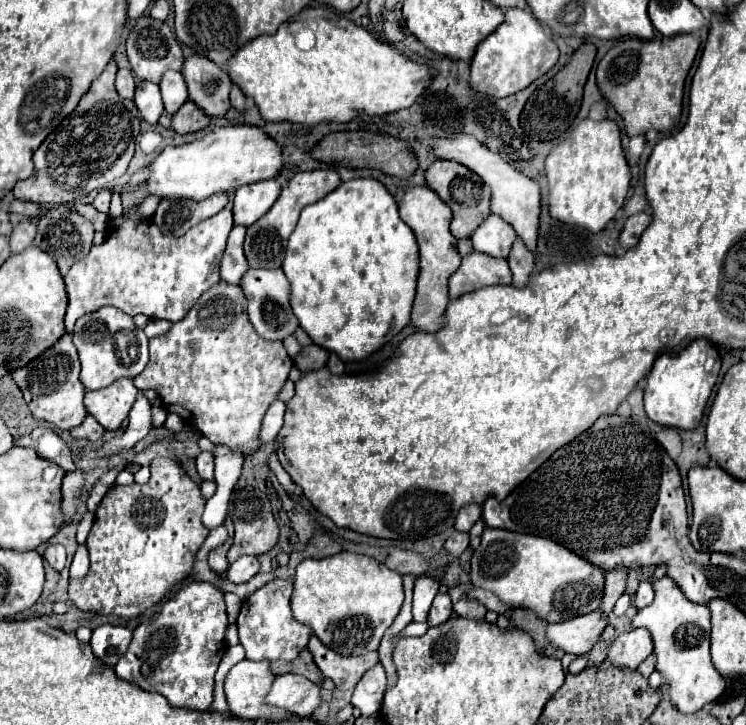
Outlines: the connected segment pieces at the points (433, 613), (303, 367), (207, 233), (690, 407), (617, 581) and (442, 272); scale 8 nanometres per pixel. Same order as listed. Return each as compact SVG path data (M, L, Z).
M437 594L429 610L429 626L445 624L451 618L451 614L453 614L453 606L451 606L449 594Z
M309 344L309 346L301 348L301 352L293 358L293 362L295 362L297 370L307 374L307 372L313 372L313 370L321 370L325 366L327 358L329 358L327 350L321 350L319 346Z
M137 206L119 218L113 218L113 234L101 246L75 262L65 274L65 288L69 306L65 314L65 328L73 332L77 318L99 310L101 306L115 306L129 316L147 314L169 322L181 320L197 298L219 282L217 266L225 250L227 236L233 228L231 208L223 208L209 220L199 222L181 238L163 236L151 220L137 218Z
M705 340L691 342L683 352L675 356L659 356L647 376L645 386L645 412L647 416L661 426L679 428L679 430L695 430L703 418L703 410L715 386L715 374L705 374L703 364L707 356L717 356L715 348Z
M615 570L613 574L607 574L605 594L603 594L603 600L601 600L601 606L599 606L599 610L603 614L609 614L613 610L617 598L625 592L625 578L627 578L625 570Z
M407 186L399 200L399 216L403 218L403 222L407 222L407 226L411 226L419 244L419 280L417 294L413 300L411 326L423 332L435 332L441 326L441 318L449 302L447 296L449 274L453 274L453 270L457 270L459 264L459 254L455 248L457 240L449 232L451 210L429 186Z

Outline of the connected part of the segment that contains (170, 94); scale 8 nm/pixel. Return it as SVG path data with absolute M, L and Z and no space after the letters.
M165 72L161 82L161 94L163 94L163 104L165 104L165 110L169 114L175 114L185 102L187 102L187 86L185 86L185 80L179 72Z

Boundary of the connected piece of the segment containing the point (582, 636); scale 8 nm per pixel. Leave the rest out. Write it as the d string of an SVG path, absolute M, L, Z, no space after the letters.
M595 610L591 614L577 616L569 622L549 624L545 634L547 634L547 642L561 648L565 654L583 656L599 640L605 626L607 626L607 616Z

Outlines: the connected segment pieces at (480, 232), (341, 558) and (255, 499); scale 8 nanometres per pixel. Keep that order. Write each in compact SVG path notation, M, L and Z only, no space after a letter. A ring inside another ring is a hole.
M489 214L471 234L473 248L495 258L507 258L515 238L515 230L497 214Z
M339 552L323 560L303 560L293 578L291 608L295 620L309 626L327 648L343 656L377 650L385 630L399 614L401 604L401 574L363 554Z
M253 486L233 490L231 500L229 500L229 516L235 524L235 540L233 540L233 546L229 548L229 554L227 554L229 562L235 562L243 554L251 554L251 556L265 554L277 544L279 528L273 520L271 504L269 504L269 498L265 496L265 492L253 488Z

